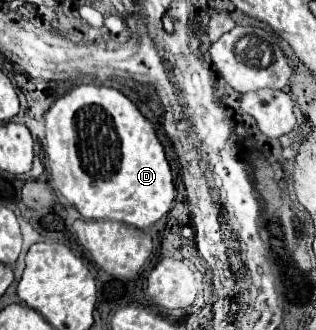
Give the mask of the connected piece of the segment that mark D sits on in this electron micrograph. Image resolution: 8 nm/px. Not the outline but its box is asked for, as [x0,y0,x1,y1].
[44,85,176,229]

